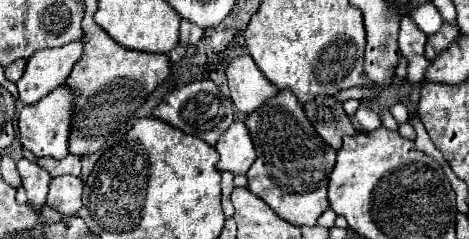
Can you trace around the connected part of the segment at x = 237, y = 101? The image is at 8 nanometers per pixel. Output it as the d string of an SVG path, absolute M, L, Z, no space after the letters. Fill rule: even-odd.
M250 56L234 58L226 68L226 80L230 98L242 114L252 114L260 104L278 92Z

